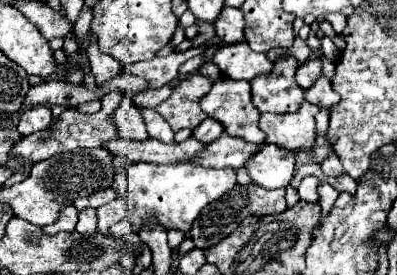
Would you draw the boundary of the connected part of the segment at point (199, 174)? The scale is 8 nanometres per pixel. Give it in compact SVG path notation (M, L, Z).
M135 162L129 168L129 188L131 198L135 200L135 212L133 216L117 222L111 226L111 232L117 236L125 236L129 230L139 232L139 226L143 222L143 214L147 210L155 210L159 222L165 228L179 228L181 232L189 232L193 220L199 216L203 206L231 190L231 186L237 184L235 170L215 170L215 168L203 168L195 164L147 164L147 162Z

